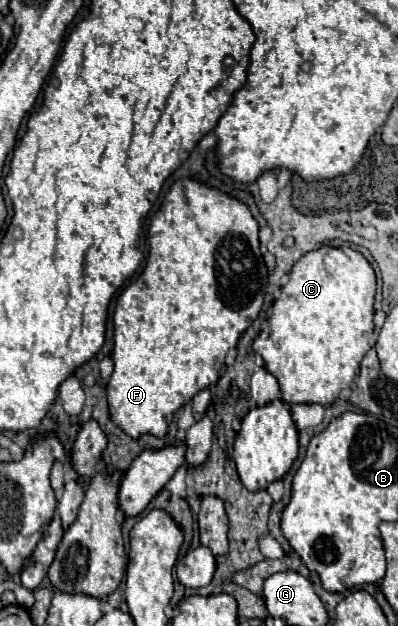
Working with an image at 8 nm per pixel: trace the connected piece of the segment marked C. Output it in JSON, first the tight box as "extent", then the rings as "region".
{"extent":[253,246,375,404],"region":[[[323,246],[307,252],[291,270],[289,282],[273,304],[273,314],[262,323],[261,334],[253,342],[255,354],[265,362],[265,370],[279,382],[285,404],[333,404],[341,390],[349,388],[361,358],[373,346],[373,296],[375,272],[363,254],[353,248]]]}

